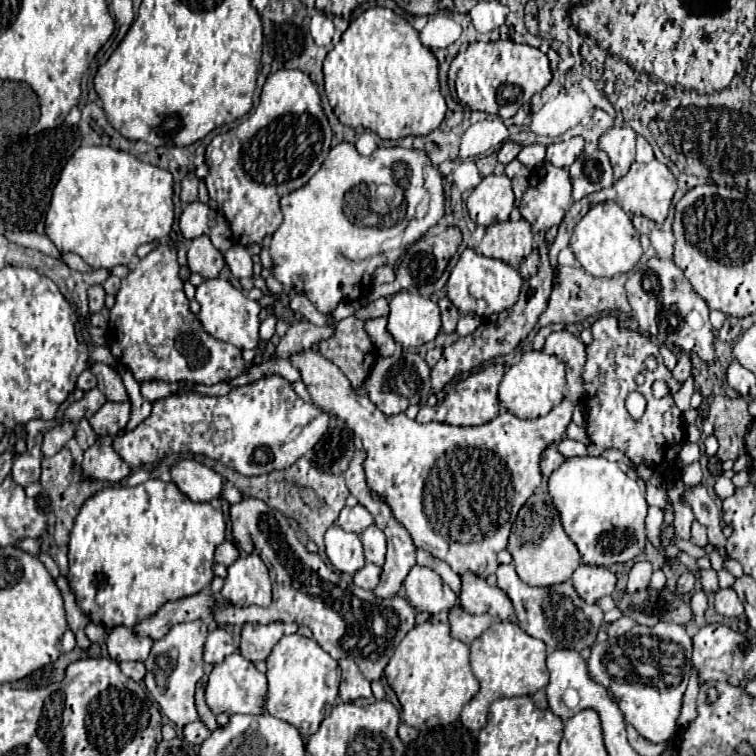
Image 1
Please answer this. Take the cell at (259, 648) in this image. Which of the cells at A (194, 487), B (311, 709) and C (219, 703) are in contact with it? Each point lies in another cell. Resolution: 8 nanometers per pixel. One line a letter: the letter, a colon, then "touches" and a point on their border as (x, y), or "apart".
A: apart
B: touches (277, 642)
C: touches (246, 658)

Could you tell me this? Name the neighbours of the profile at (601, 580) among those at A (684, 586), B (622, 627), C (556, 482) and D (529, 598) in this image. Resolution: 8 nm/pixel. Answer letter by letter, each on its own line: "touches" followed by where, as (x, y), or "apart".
A: apart
B: apart
C: touches (597, 565)
D: touches (580, 596)

